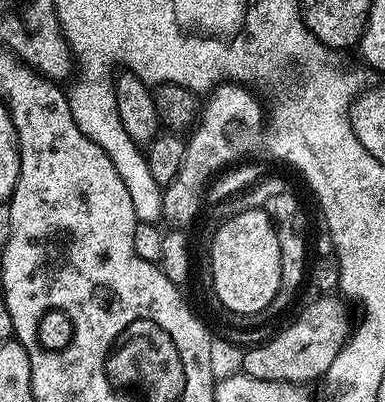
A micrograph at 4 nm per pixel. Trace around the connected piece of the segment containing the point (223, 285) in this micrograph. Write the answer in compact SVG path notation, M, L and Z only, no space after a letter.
M262 208L252 209L221 222L215 227L214 232L216 235L212 238L212 290L216 293L217 300L221 302L221 307L240 315L263 315L270 300L274 300L274 292L278 292L282 276L282 260L278 256L278 236L272 218Z

